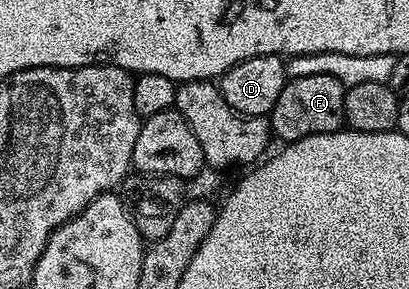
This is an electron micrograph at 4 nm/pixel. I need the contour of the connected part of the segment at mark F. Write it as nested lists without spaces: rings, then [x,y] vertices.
[[[300,76],[291,77],[286,87],[280,92],[280,100],[271,108],[268,115],[270,128],[279,143],[304,140],[304,136],[331,134],[343,129],[346,121],[345,96],[347,87],[332,76]]]

